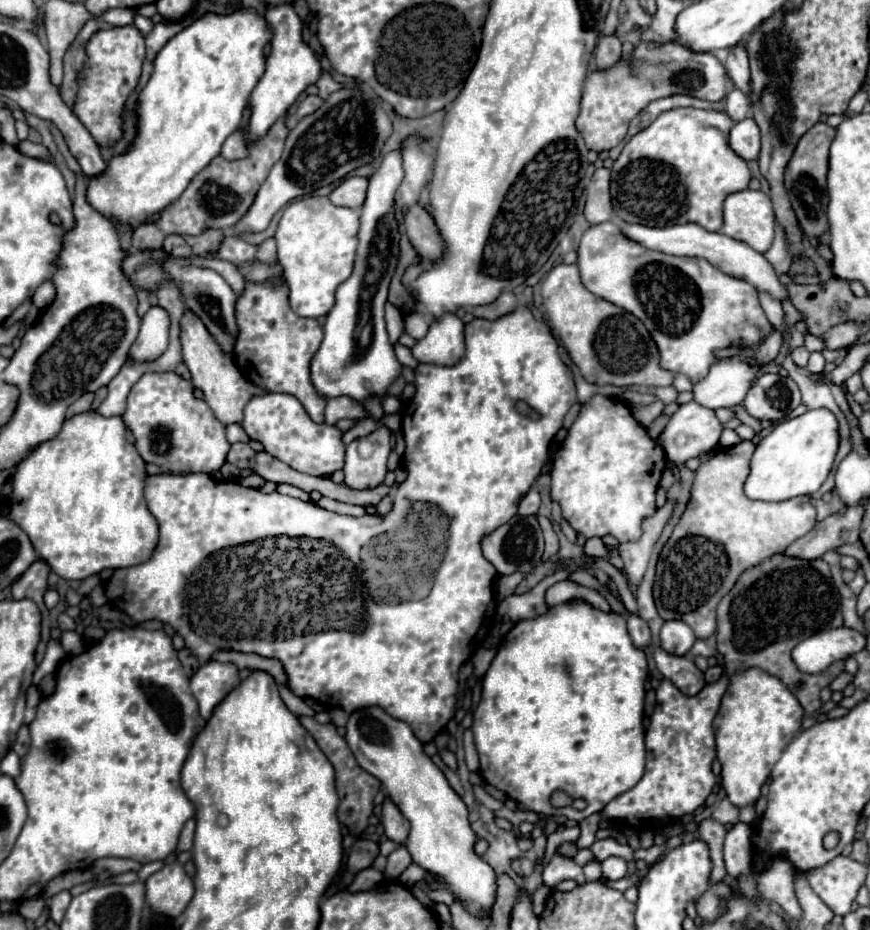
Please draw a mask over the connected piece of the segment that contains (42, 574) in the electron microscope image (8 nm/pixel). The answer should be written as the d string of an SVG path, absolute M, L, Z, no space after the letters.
M35 561L21 579L13 583L13 597L15 599L33 599L39 607L43 607L43 593L47 589L47 577L51 569L43 561Z

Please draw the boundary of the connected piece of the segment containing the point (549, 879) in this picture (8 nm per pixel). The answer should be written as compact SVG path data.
M555 853L551 863L543 869L543 883L547 887L553 887L563 879L573 879L573 881L577 881L581 885L585 883L583 869L579 865L575 865L573 859L567 859L567 857L561 857L561 855Z

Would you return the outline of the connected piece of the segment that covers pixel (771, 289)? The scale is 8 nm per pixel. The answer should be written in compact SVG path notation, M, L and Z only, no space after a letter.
M687 223L687 225L671 225L671 227L645 227L645 225L623 225L621 233L643 245L645 249L653 249L653 251L661 251L667 255L679 255L679 257L699 257L709 261L713 267L721 269L727 275L733 275L737 279L745 279L749 283L753 283L753 287L757 287L757 291L765 291L775 299L787 299L785 295L785 287L781 285L781 281L777 279L771 263L757 251L753 251L749 245L745 243L737 243L735 239L729 239L723 233L711 233L705 231L703 227L695 225L695 223Z

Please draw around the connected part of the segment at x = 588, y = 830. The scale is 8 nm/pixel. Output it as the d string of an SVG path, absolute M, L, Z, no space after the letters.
M595 813L595 815L591 815L591 817L587 817L587 819L583 819L583 821L579 823L579 827L581 827L581 837L575 841L577 849L585 849L585 847L591 847L591 845L593 845L595 833L597 833L597 829L599 829L599 821L601 821L601 815Z

